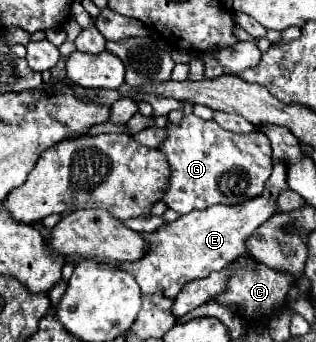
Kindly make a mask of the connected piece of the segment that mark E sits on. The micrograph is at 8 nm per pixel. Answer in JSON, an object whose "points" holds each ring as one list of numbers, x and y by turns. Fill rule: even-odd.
{"points":[[280,161,274,165,264,191,258,197,238,205,216,205,204,211,192,211,188,215,182,215,178,221,164,225,156,233,144,235,150,247,148,255,136,263,122,263,122,269,136,277,144,295,158,293,174,299,190,281,204,279,212,271,220,271,240,255,246,255,246,241,262,223,278,213,276,201,284,189,288,189,286,163]]}

